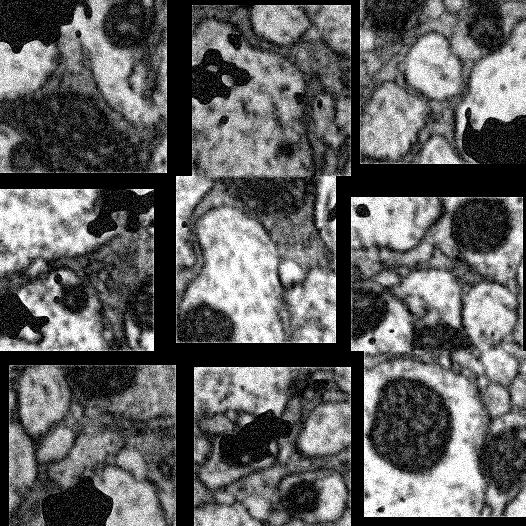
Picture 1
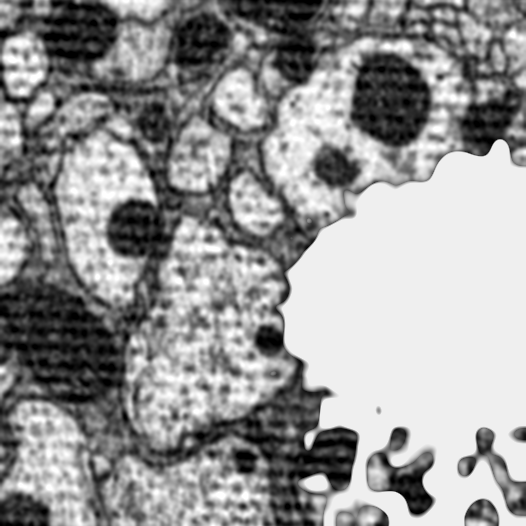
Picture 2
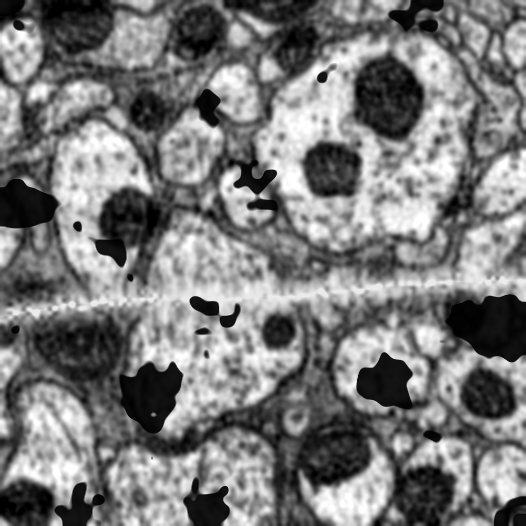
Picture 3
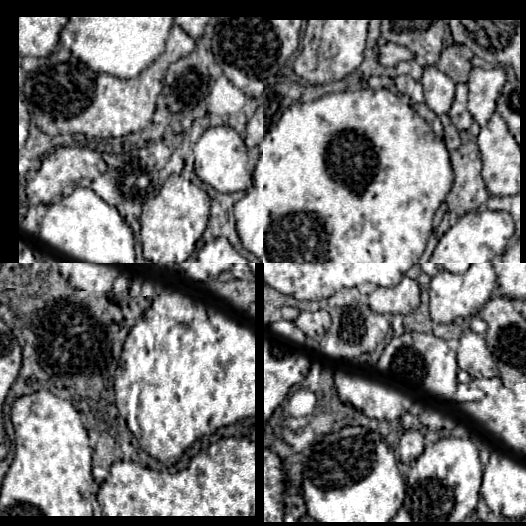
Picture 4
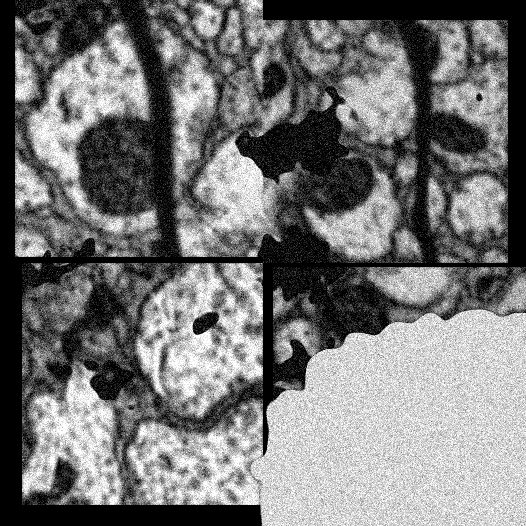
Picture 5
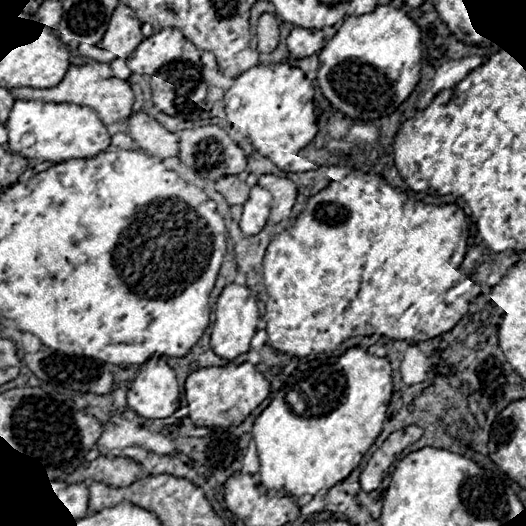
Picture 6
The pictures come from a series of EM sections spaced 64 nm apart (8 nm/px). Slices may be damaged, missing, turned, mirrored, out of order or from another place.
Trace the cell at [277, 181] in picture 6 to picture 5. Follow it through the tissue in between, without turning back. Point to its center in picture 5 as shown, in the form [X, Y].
[317, 63]

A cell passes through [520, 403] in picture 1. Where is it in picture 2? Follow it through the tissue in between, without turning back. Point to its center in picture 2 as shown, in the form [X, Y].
[499, 60]

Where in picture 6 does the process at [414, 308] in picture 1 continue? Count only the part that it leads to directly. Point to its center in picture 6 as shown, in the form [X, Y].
[302, 41]

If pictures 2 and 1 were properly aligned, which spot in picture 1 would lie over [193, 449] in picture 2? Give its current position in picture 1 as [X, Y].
[24, 282]

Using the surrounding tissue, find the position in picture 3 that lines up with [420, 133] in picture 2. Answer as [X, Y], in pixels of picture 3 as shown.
[414, 132]

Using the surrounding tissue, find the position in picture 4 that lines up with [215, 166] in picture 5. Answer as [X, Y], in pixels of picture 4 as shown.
[443, 249]

